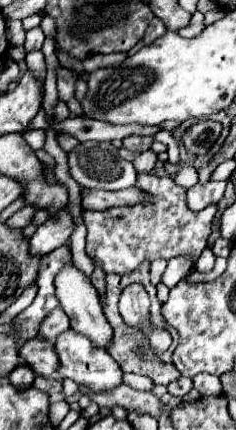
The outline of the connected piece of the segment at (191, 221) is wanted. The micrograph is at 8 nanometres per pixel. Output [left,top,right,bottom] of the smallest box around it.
[84,174,216,276]

